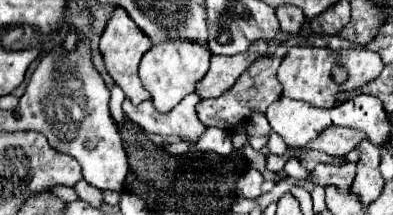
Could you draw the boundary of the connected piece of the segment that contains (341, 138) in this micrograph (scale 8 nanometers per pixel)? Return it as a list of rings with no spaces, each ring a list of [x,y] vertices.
[[[328,127],[322,135],[318,135],[304,149],[318,149],[328,155],[346,155],[356,149],[366,139],[364,131],[344,129],[344,127]]]

